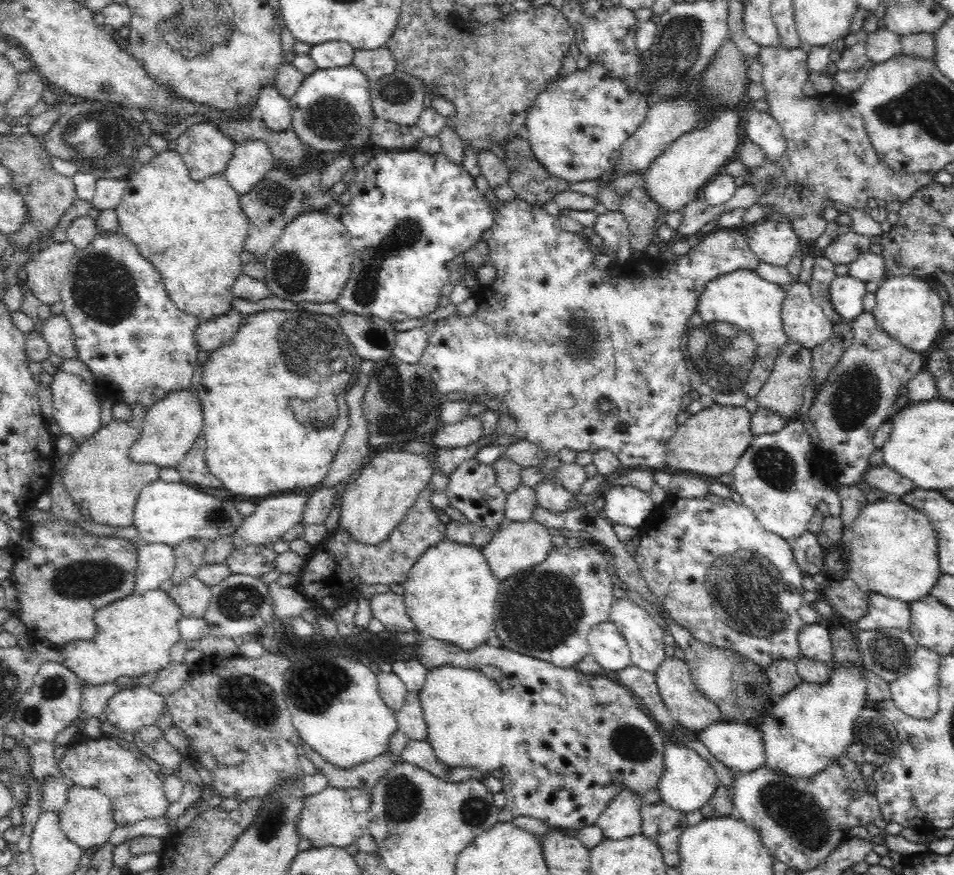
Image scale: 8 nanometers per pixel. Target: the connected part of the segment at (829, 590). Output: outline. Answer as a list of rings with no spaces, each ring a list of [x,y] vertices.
[[[846,578],[840,582],[827,580],[820,594],[829,600],[830,606],[836,608],[847,620],[862,620],[866,616],[870,599],[854,581]]]

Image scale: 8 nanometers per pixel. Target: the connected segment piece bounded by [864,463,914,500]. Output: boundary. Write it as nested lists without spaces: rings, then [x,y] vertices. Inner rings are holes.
[[[883,463],[877,467],[870,467],[864,474],[864,479],[873,490],[878,489],[899,500],[906,492],[912,492],[912,484],[910,480],[906,480],[904,476],[900,476],[888,465]]]

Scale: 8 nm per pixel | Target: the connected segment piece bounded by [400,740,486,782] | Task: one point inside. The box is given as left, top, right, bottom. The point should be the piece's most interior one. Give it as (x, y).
(419, 753)

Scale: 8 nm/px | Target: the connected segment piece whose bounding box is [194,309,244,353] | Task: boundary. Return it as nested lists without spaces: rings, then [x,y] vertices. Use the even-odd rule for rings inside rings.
[[[233,309],[220,318],[199,322],[194,337],[196,343],[200,345],[200,350],[211,353],[222,348],[222,345],[228,344],[243,318],[244,316],[240,316],[239,312]]]

